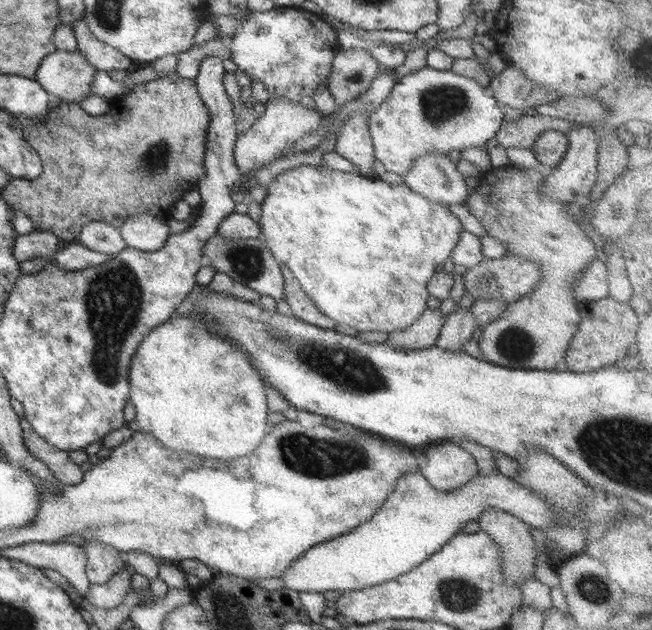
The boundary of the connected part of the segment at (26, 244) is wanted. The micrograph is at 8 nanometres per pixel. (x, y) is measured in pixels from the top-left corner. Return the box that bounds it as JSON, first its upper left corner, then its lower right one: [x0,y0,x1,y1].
[12,231,62,264]

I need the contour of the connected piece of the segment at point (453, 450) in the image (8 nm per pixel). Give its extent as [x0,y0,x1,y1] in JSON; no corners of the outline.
[420,440,479,492]

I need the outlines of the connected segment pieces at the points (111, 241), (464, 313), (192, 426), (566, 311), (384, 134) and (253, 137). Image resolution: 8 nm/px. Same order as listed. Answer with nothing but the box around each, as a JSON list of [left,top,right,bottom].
[[77,222,127,257],[435,308,477,353],[129,313,271,458],[466,166,597,370],[367,67,503,175],[234,98,322,180]]

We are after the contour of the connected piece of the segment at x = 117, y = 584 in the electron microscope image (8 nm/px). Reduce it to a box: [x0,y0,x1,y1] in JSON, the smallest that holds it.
[83,569,132,611]

